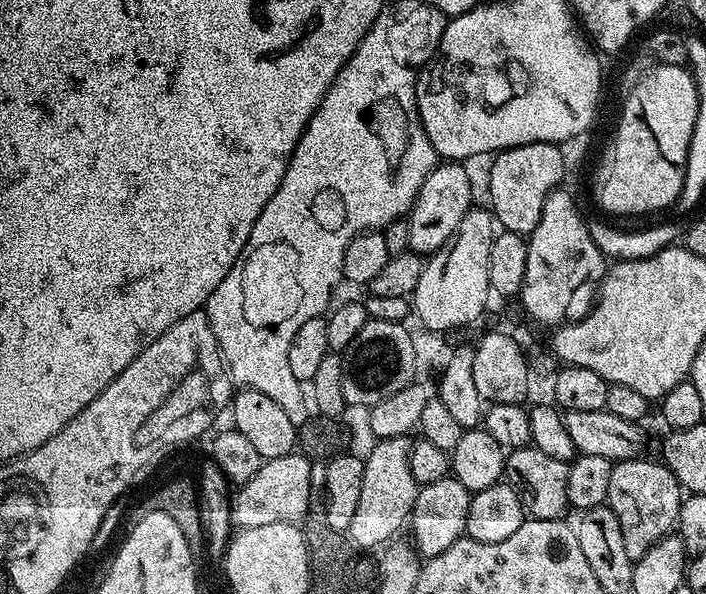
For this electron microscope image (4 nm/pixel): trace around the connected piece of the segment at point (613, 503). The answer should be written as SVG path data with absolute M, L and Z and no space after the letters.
M637 458L622 460L612 465L610 474L610 490L607 507L614 510L618 518L618 526L622 526L622 539L626 546L626 554L633 562L642 558L650 546L654 546L677 527L680 519L682 489L680 481L674 478L669 468L663 463Z

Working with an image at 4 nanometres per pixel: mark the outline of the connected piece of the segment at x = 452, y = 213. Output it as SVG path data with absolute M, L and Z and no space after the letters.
M440 162L433 168L432 173L422 182L412 204L412 211L408 213L408 247L421 258L427 258L437 252L443 244L451 240L458 230L458 222L473 207L472 180L463 163Z

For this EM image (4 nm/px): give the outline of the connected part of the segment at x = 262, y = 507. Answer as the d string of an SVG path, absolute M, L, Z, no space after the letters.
M299 451L265 460L250 482L239 485L232 496L232 523L237 529L270 526L274 522L290 524L308 512L312 500L312 464Z

